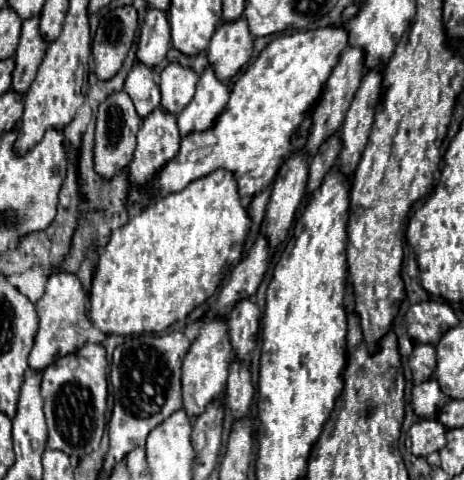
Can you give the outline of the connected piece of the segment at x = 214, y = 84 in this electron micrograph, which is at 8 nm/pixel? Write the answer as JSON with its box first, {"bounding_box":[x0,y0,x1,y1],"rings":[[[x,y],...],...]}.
{"bounding_box":[178,67,230,137],"rings":[[[210,67],[200,75],[196,85],[196,95],[178,115],[178,129],[180,137],[192,131],[206,131],[212,127],[220,111],[224,111],[230,97],[230,89],[226,83],[218,81]]]}

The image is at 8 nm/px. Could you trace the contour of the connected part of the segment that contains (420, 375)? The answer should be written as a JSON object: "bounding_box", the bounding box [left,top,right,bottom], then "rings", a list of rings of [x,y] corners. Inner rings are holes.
{"bounding_box":[410,345,436,383],"rings":[[[416,345],[410,357],[410,369],[412,369],[414,383],[422,383],[424,379],[430,379],[436,369],[434,345]]]}

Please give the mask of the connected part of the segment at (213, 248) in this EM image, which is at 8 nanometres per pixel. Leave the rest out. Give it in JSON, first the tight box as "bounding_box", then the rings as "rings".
{"bounding_box":[88,169,250,335],"rings":[[[216,169],[210,175],[192,181],[186,189],[156,199],[154,205],[138,211],[124,227],[116,229],[110,243],[104,247],[88,295],[92,323],[104,333],[132,335],[160,333],[184,319],[192,309],[214,295],[224,279],[224,271],[240,261],[250,223],[248,209],[240,203],[236,177],[228,169]]]}

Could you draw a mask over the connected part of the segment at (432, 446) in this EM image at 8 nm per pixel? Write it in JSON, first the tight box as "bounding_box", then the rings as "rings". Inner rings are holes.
{"bounding_box":[408,419,446,457],"rings":[[[420,419],[410,427],[408,437],[412,441],[412,453],[426,457],[446,445],[446,427],[436,419]]]}

